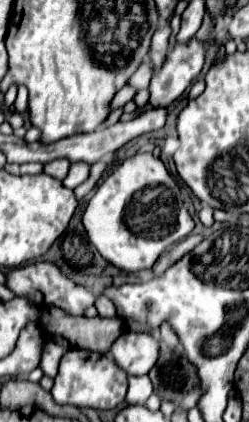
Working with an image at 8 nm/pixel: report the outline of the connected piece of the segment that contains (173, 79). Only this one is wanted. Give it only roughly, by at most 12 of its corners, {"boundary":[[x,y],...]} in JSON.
{"boundary":[[206,43],[176,45],[150,79],[150,105],[176,101],[202,71]]}

